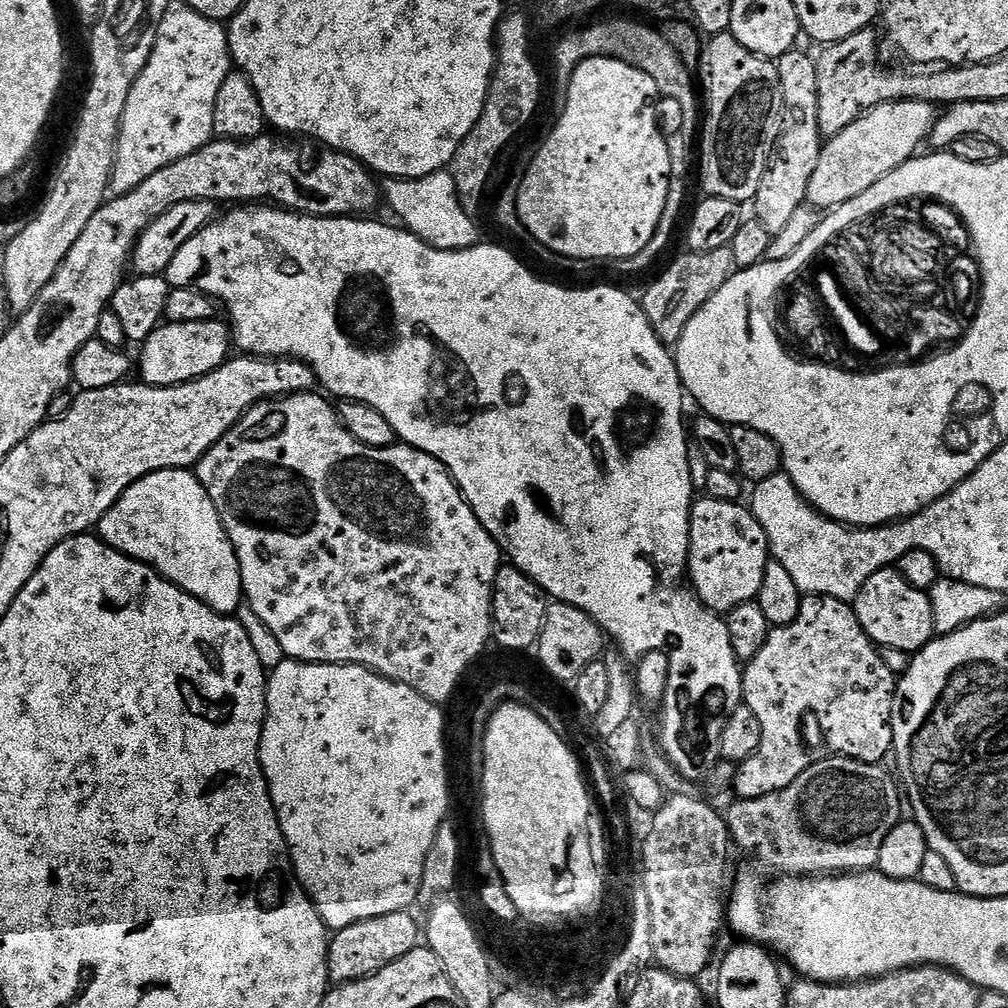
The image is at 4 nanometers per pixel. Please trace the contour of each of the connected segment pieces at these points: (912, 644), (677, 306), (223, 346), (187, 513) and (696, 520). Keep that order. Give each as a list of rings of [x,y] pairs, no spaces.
[[[895,567],[870,574],[870,578],[866,578],[866,586],[858,590],[854,607],[862,630],[881,649],[893,648],[896,652],[915,654],[937,635],[931,595],[910,586],[910,582],[906,582]]]
[[[731,247],[719,248],[713,252],[693,252],[689,251],[688,256],[680,256],[652,285],[648,288],[644,300],[642,296],[642,307],[646,318],[650,322],[652,329],[656,331],[656,337],[664,341],[665,345],[675,345],[679,340],[682,330],[686,330],[686,322],[694,318],[694,314],[702,307],[719,289],[732,277],[736,268],[734,254]]]
[[[220,318],[202,322],[161,323],[159,328],[152,331],[150,338],[146,338],[143,344],[139,345],[139,379],[143,383],[163,388],[197,380],[216,368],[221,368],[225,360],[229,359],[228,347],[231,349],[233,344],[229,325]]]
[[[167,468],[136,480],[100,519],[98,535],[114,550],[153,568],[221,616],[239,613],[245,603],[236,551],[195,471]]]
[[[701,498],[692,506],[686,576],[696,597],[717,614],[753,603],[762,590],[762,578],[770,562],[766,534],[751,511],[742,505]]]

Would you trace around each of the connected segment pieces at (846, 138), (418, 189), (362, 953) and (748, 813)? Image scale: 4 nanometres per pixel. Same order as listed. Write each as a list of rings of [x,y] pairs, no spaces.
[[[887,100],[871,108],[821,147],[807,203],[817,210],[831,210],[858,198],[921,151],[920,143],[931,137],[937,119],[937,109],[921,100]]]
[[[451,171],[435,172],[417,180],[385,179],[382,184],[382,196],[396,211],[401,225],[420,240],[425,240],[432,248],[441,248],[453,252],[459,248],[471,248],[477,243],[476,224],[473,217],[462,206],[456,196],[456,187]]]
[[[405,910],[394,914],[382,914],[378,918],[366,918],[350,926],[333,931],[328,941],[328,979],[333,985],[348,984],[352,980],[364,980],[382,970],[390,962],[410,954],[422,940],[422,924]]]
[[[829,756],[827,760],[819,760],[816,764],[811,764],[806,771],[798,774],[790,786],[778,790],[774,794],[766,794],[762,798],[750,798],[749,800],[737,799],[736,804],[732,804],[726,811],[728,831],[731,839],[744,852],[749,852],[768,874],[779,874],[785,876],[823,876],[825,874],[843,874],[845,872],[862,872],[876,868],[878,862],[878,850],[882,850],[882,842],[886,842],[886,834],[894,830],[894,826],[899,824],[902,819],[900,804],[902,808],[902,792],[898,787],[897,781],[892,780],[883,772],[880,764],[867,764],[861,760],[852,760],[848,756]]]

